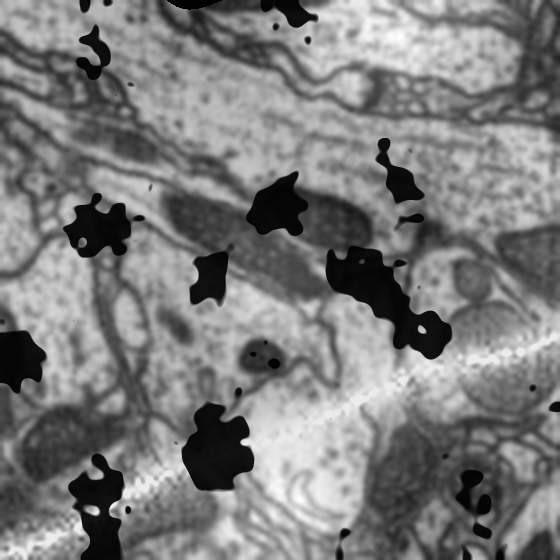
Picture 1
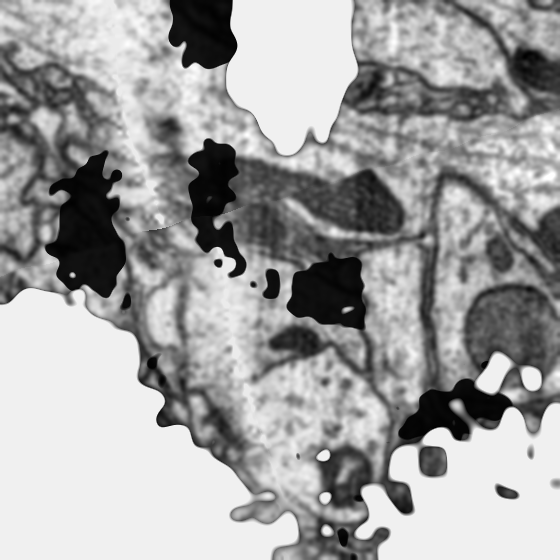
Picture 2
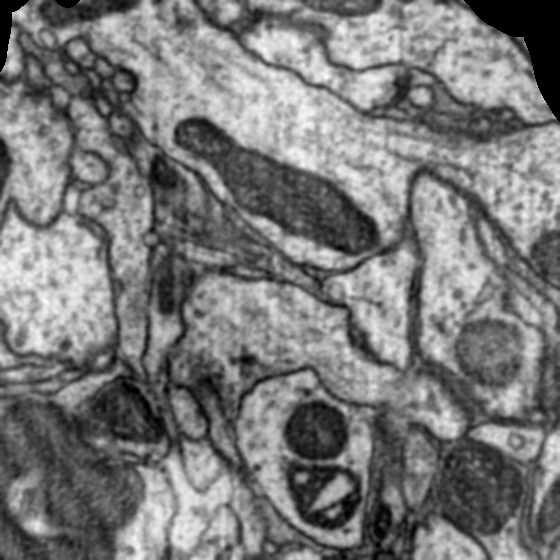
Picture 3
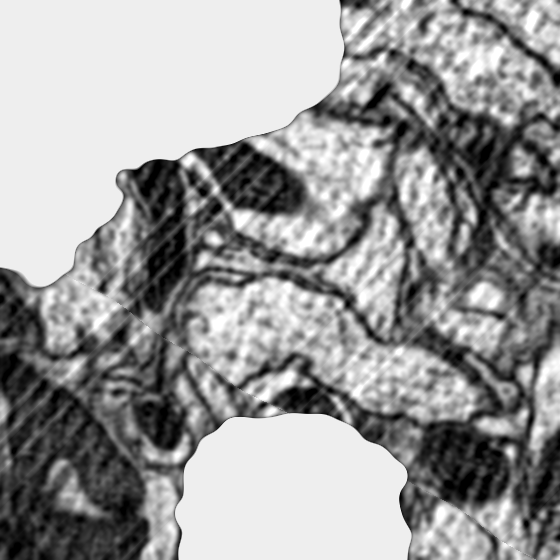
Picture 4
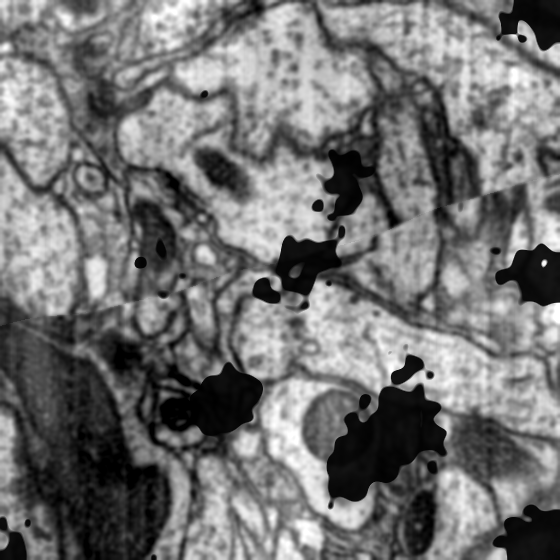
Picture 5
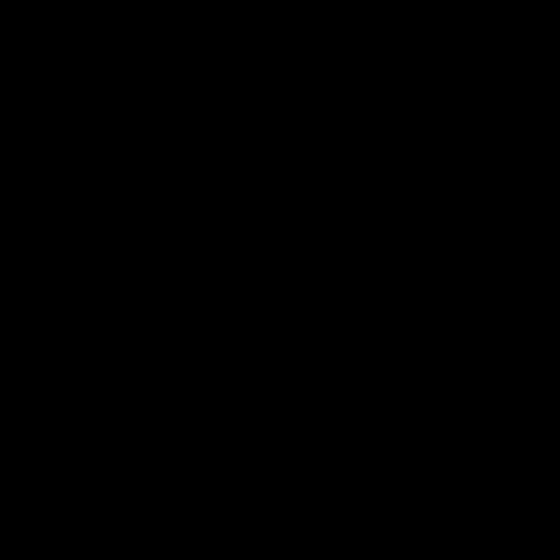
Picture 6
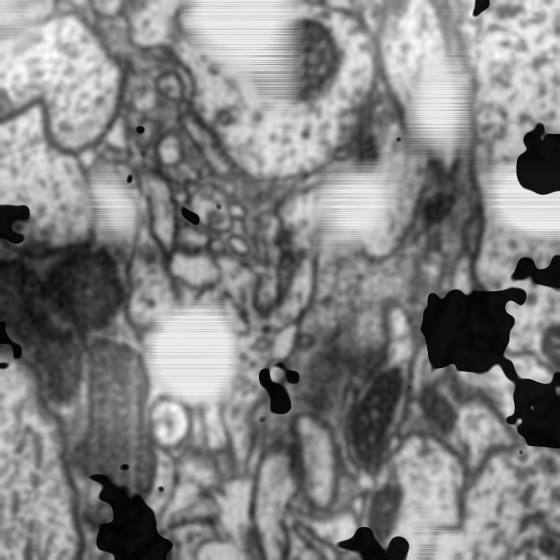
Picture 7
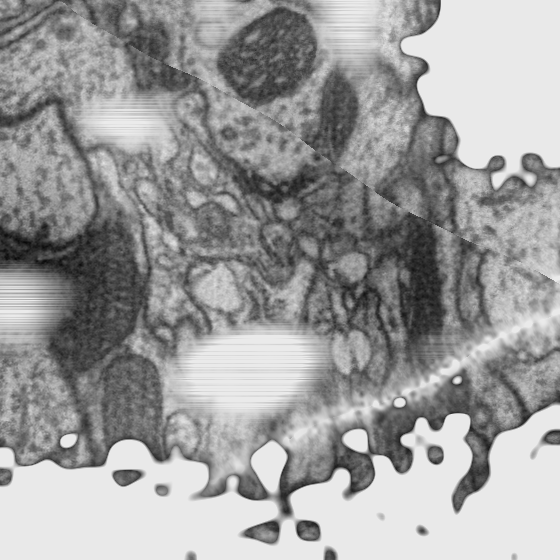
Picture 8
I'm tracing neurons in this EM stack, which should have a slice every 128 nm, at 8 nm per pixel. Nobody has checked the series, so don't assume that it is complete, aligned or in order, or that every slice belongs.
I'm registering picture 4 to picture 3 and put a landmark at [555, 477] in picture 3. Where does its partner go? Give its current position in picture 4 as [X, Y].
[542, 469]

